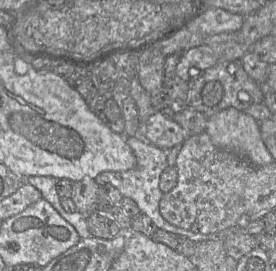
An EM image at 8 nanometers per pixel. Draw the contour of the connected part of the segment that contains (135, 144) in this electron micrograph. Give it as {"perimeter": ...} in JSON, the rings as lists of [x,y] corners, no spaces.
{"perimeter":[[[136,136],[127,137],[126,142],[135,155],[136,167],[122,172],[106,171],[99,174],[95,180],[99,185],[111,184],[118,189],[123,197],[131,198],[135,201],[141,213],[148,215],[158,228],[162,228],[172,233],[182,234],[182,227],[167,220],[161,212],[161,200],[164,196],[164,192],[160,188],[160,178],[163,171],[168,167],[166,151],[153,146],[148,142],[144,142]]]}

